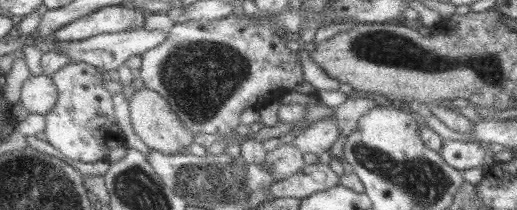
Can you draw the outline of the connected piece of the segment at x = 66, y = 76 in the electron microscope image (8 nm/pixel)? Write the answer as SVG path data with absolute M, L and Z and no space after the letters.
M71 62L65 67L58 69L52 77L57 89L59 99L55 107L46 115L47 125L44 133L47 141L67 158L85 163L95 163L95 161L106 160L113 149L117 149L121 144L125 144L125 135L117 123L115 115L115 105L113 105L113 92L105 89L105 79L97 70L97 67L90 63Z

